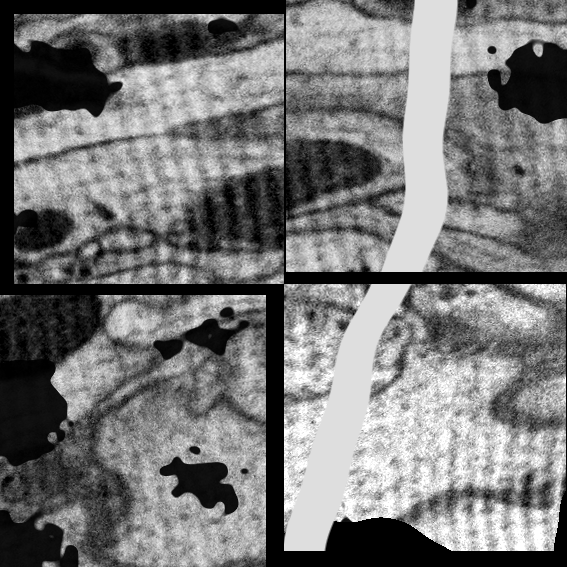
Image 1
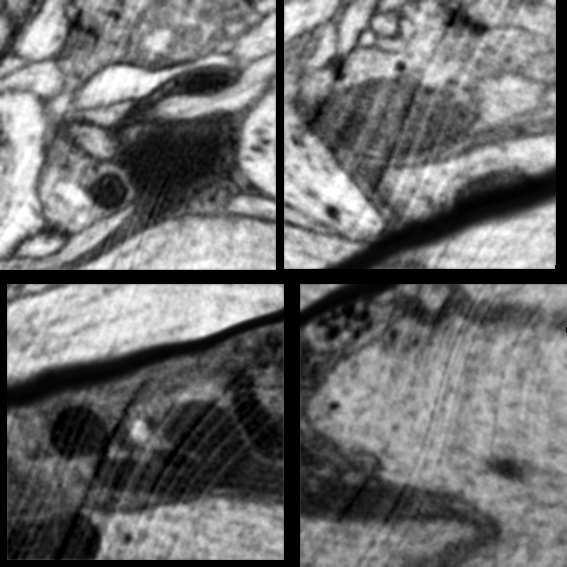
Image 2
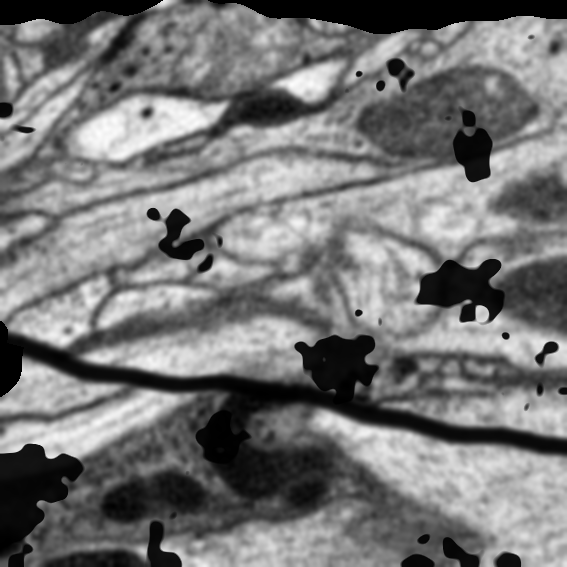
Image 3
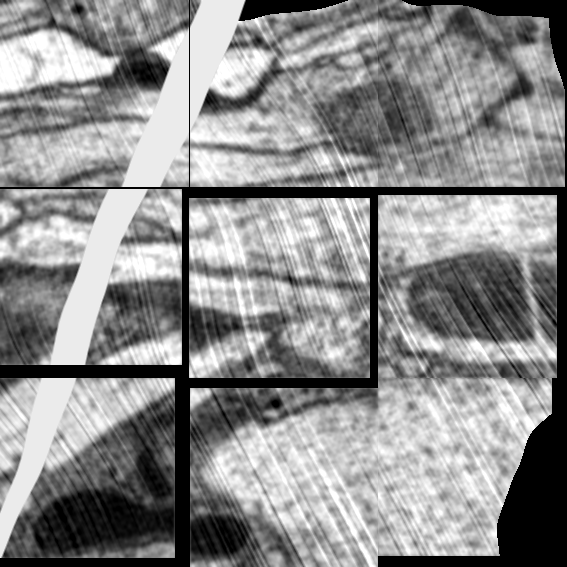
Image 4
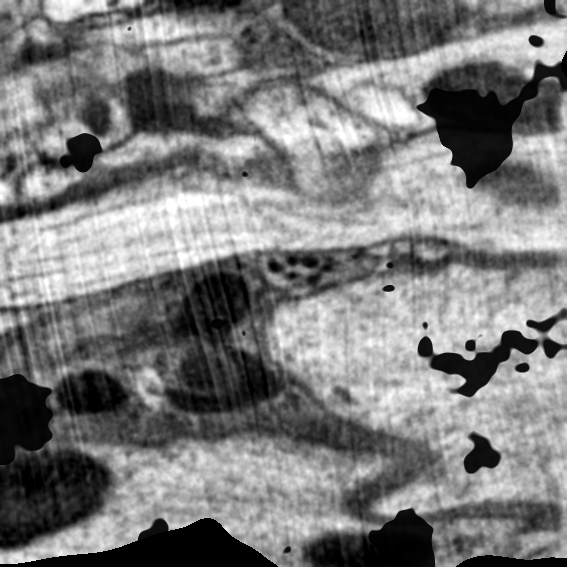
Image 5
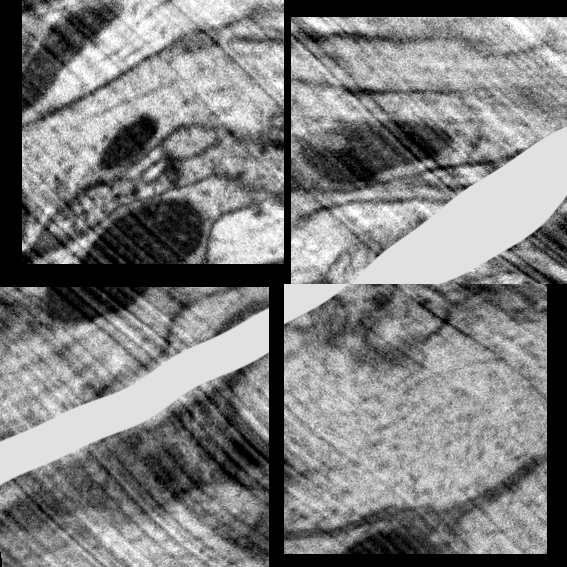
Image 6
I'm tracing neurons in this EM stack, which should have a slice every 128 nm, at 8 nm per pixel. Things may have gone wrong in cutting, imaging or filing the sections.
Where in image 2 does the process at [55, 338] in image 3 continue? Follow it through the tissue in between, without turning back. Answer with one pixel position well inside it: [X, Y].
[11, 215]

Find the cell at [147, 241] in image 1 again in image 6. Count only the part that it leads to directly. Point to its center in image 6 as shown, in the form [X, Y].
[183, 143]

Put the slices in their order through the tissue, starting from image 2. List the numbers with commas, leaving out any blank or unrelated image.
2, 5, 3, 4, 6, 1

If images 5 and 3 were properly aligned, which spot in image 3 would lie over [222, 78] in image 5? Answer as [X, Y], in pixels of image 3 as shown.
[300, 195]

